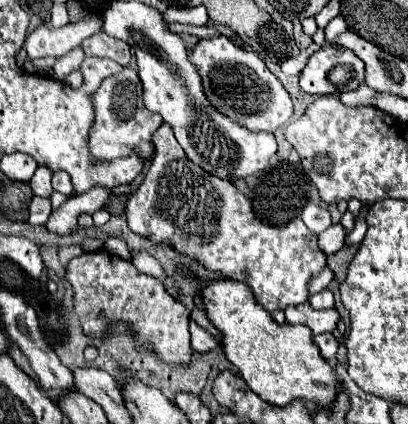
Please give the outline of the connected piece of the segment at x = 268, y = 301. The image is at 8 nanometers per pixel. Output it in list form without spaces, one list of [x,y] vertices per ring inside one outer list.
[[[162,124],[154,132],[152,142],[156,150],[152,166],[148,168],[144,182],[138,186],[138,190],[130,196],[130,202],[126,204],[126,218],[130,230],[148,236],[154,242],[172,242],[176,250],[200,260],[210,270],[222,272],[224,278],[246,282],[252,288],[256,300],[270,312],[284,310],[288,304],[308,302],[310,282],[326,268],[326,256],[318,248],[318,236],[306,228],[302,218],[296,216],[282,228],[262,224],[262,220],[254,214],[252,202],[230,180],[210,176],[186,158],[168,124]]]

